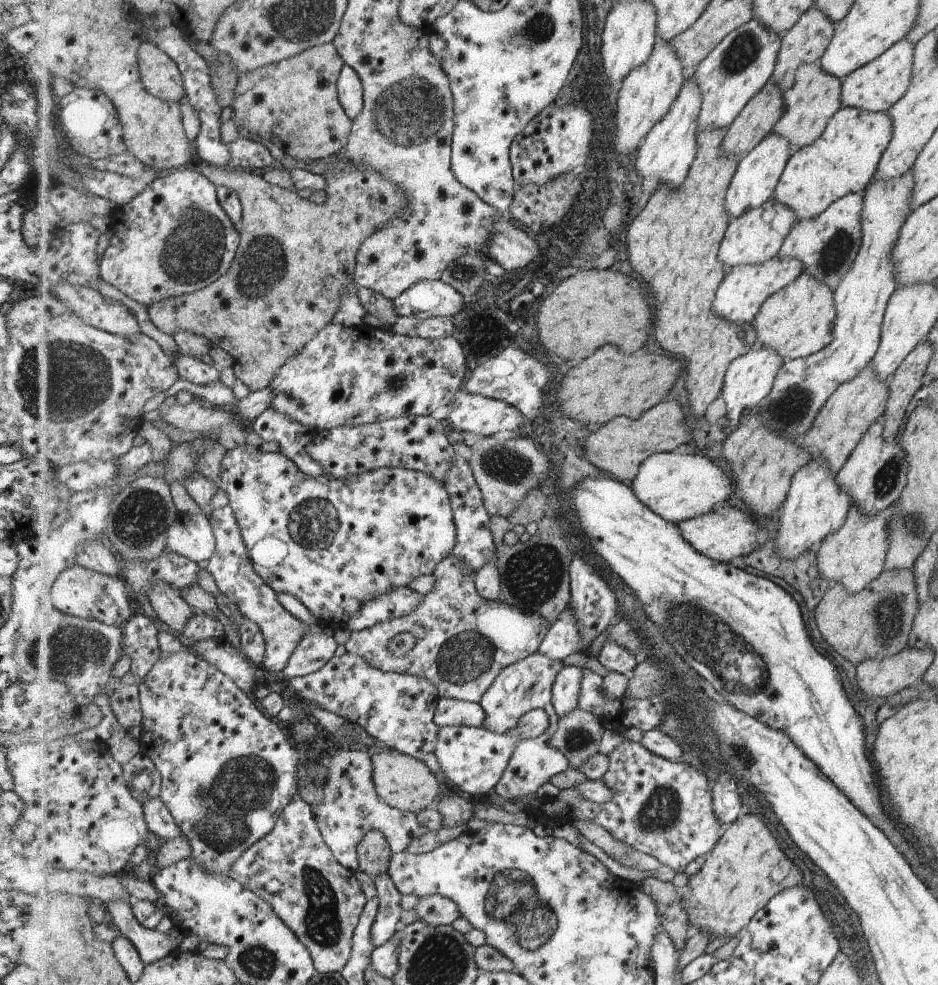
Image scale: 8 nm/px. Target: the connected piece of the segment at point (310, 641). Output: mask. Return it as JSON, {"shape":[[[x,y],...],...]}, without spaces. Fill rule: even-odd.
{"shape":[[[282,594],[280,597],[285,608],[306,624],[305,636],[287,663],[282,677],[302,677],[326,667],[335,657],[335,650],[339,645],[333,637],[333,629],[328,625],[322,625],[295,596]]]}

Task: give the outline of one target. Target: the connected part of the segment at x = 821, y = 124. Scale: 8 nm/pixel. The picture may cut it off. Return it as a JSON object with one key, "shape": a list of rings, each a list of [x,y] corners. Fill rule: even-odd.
{"shape":[[[820,60],[803,64],[794,80],[794,86],[786,92],[787,112],[775,126],[779,136],[787,136],[795,148],[794,152],[813,144],[826,131],[830,120],[843,107],[843,81],[823,68]]]}

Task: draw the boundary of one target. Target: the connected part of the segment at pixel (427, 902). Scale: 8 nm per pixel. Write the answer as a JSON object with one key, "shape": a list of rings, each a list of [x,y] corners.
{"shape":[[[441,894],[419,897],[414,911],[423,921],[434,926],[450,925],[457,918],[461,918],[461,910],[457,903]]]}

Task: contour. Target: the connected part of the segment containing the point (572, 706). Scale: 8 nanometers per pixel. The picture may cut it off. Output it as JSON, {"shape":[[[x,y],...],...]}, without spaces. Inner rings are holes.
{"shape":[[[566,666],[559,672],[554,688],[554,707],[558,716],[563,718],[565,714],[579,708],[579,696],[581,696],[581,682],[585,676],[585,668]]]}

